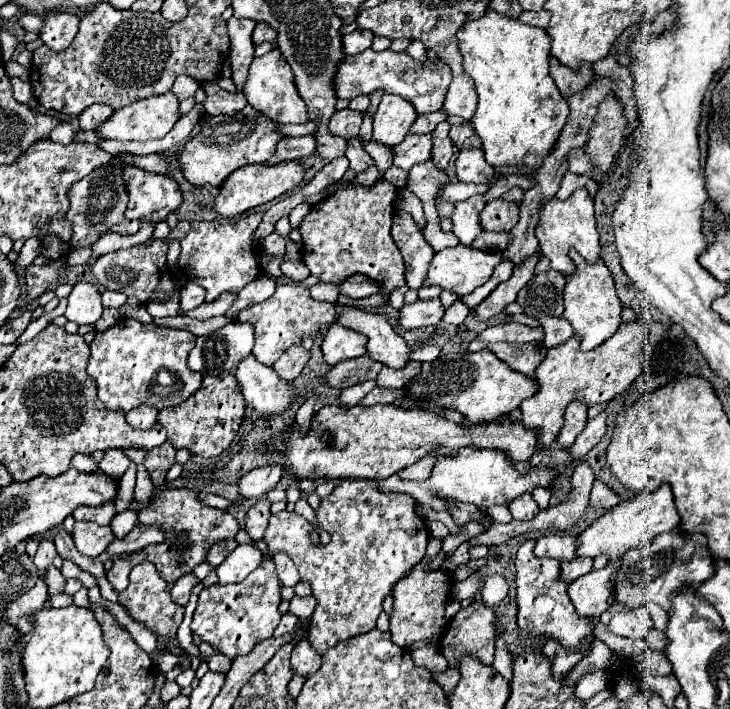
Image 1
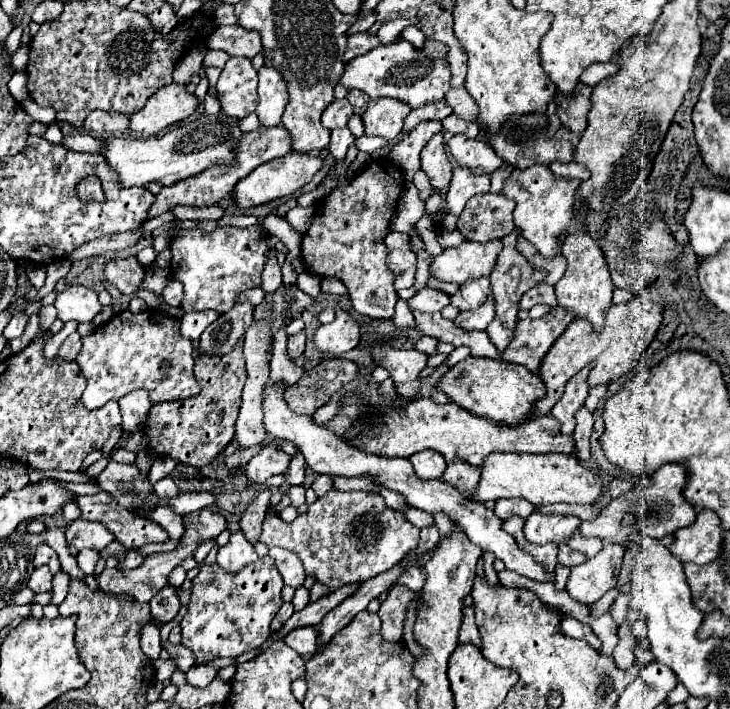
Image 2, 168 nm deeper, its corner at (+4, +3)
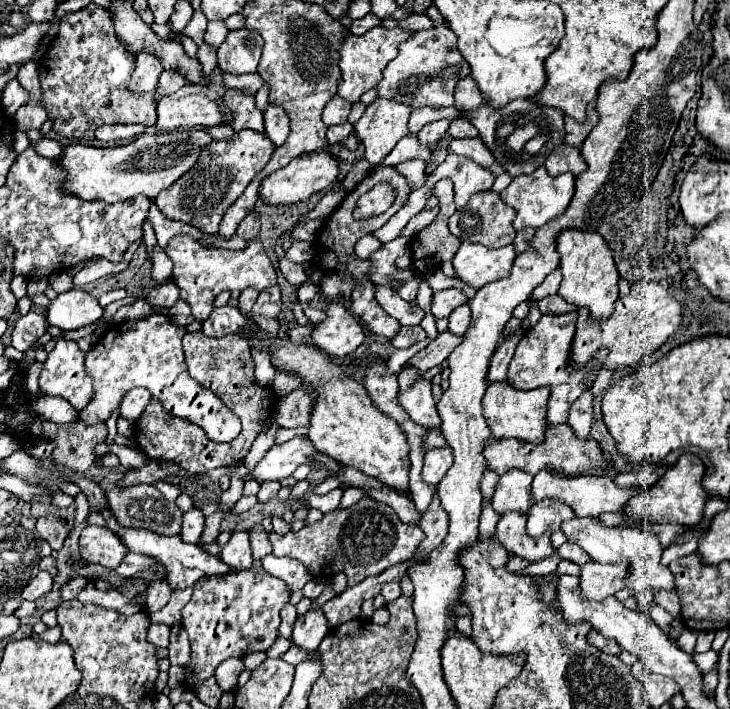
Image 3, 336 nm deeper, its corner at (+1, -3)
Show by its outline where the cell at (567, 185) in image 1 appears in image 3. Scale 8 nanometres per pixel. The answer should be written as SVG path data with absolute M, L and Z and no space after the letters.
M563 145L563 147L555 147L553 149L549 159L545 161L545 169L553 177L557 177L561 173L573 173L577 177L587 169L587 165L585 165L579 149Z

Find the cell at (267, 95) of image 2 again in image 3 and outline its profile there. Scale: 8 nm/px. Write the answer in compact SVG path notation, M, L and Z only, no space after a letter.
M267 103L265 107L265 135L279 147L289 135L289 117L281 105Z

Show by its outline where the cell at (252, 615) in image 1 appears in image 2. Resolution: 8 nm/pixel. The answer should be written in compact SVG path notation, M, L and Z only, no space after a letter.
M260 557L258 561L246 565L238 573L226 573L222 567L202 565L200 573L192 579L192 599L188 603L188 613L182 619L182 645L188 647L196 655L196 665L208 663L216 657L238 657L246 651L258 649L270 637L270 621L278 613L282 599L282 577L274 565L272 557Z

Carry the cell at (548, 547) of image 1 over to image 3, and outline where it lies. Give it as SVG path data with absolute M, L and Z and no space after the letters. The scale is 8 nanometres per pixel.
M543 499L541 503L535 503L529 509L529 519L527 519L527 533L531 537L541 537L543 533L555 533L561 529L561 523L573 519L575 513L569 505L557 503L553 499Z

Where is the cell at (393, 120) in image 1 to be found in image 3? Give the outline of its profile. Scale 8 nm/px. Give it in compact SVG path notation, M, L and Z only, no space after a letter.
M377 99L353 125L357 137L365 145L365 159L373 167L383 163L383 159L391 153L397 141L407 135L409 115L411 107L397 101Z

